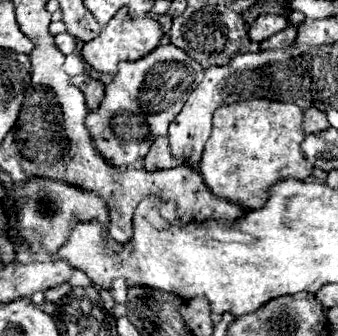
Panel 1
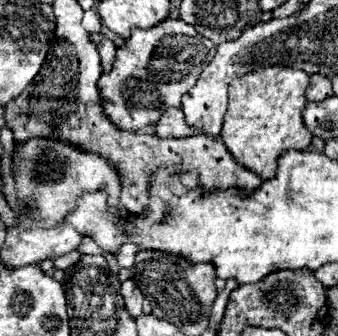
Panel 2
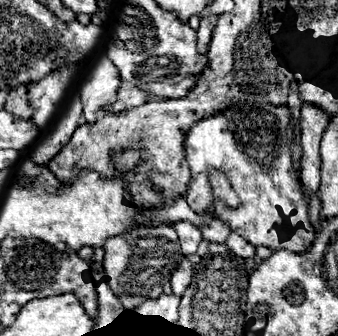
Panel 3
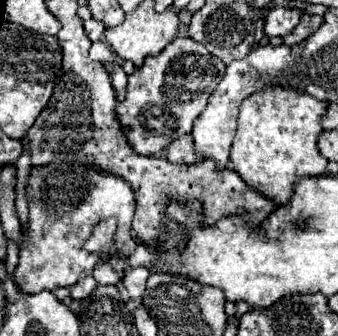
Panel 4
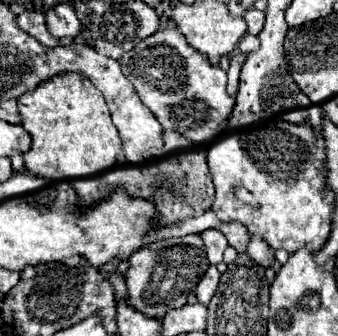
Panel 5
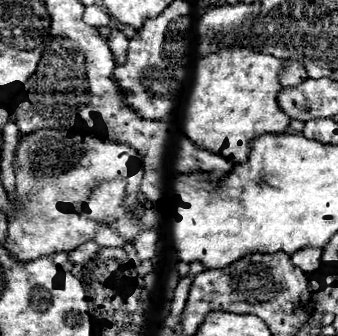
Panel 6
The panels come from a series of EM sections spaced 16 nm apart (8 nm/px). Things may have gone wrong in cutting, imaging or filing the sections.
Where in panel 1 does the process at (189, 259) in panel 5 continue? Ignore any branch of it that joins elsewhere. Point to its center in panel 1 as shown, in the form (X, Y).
(178, 332)

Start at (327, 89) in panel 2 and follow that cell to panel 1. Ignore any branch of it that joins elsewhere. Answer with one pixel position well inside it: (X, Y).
(316, 121)

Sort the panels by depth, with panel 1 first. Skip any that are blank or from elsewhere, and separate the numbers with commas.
1, 2, 6, 4, 3, 5

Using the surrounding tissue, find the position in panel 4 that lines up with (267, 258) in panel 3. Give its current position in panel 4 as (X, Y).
(60, 299)

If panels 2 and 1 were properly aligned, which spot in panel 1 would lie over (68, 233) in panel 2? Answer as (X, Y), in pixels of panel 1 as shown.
(62, 265)

